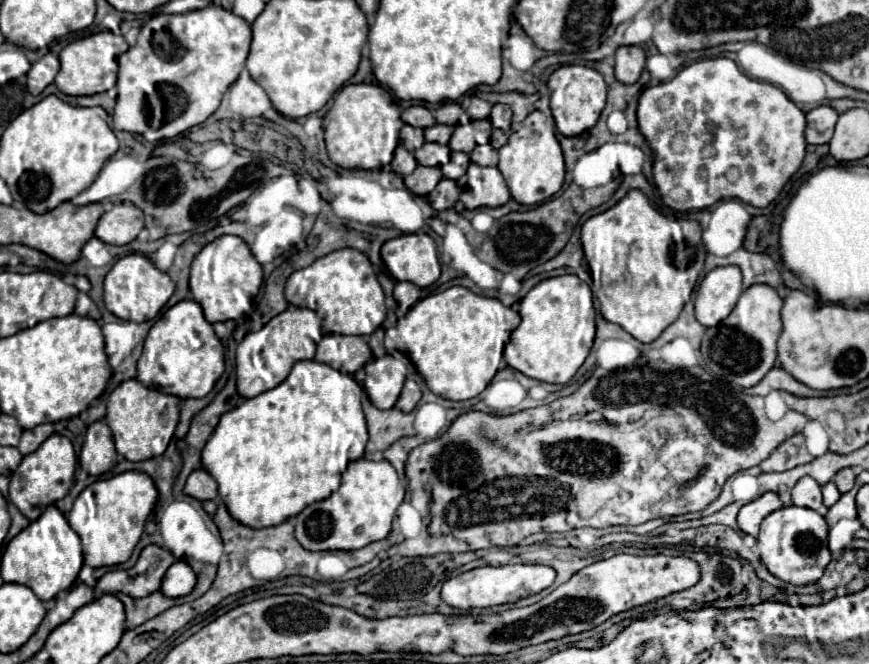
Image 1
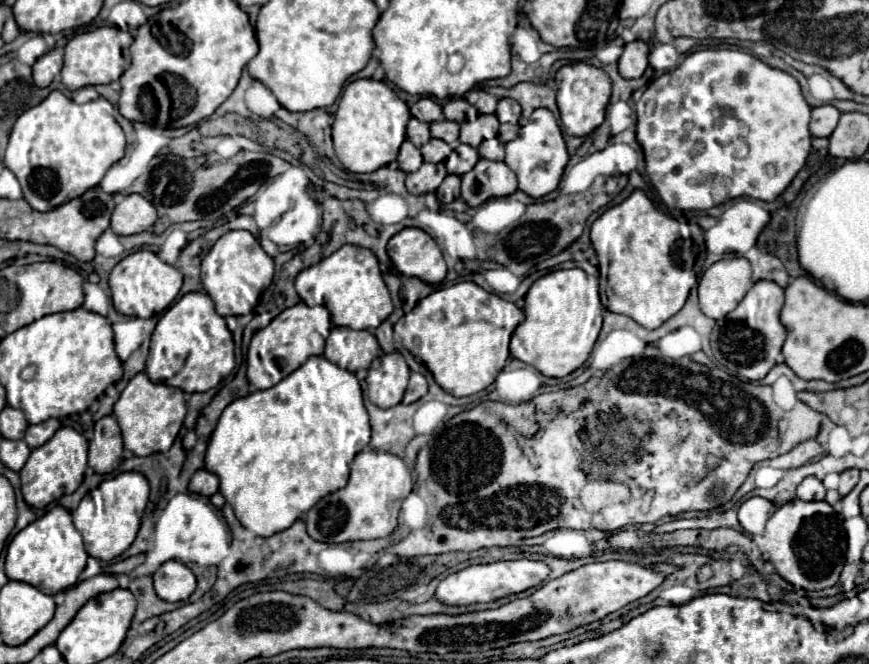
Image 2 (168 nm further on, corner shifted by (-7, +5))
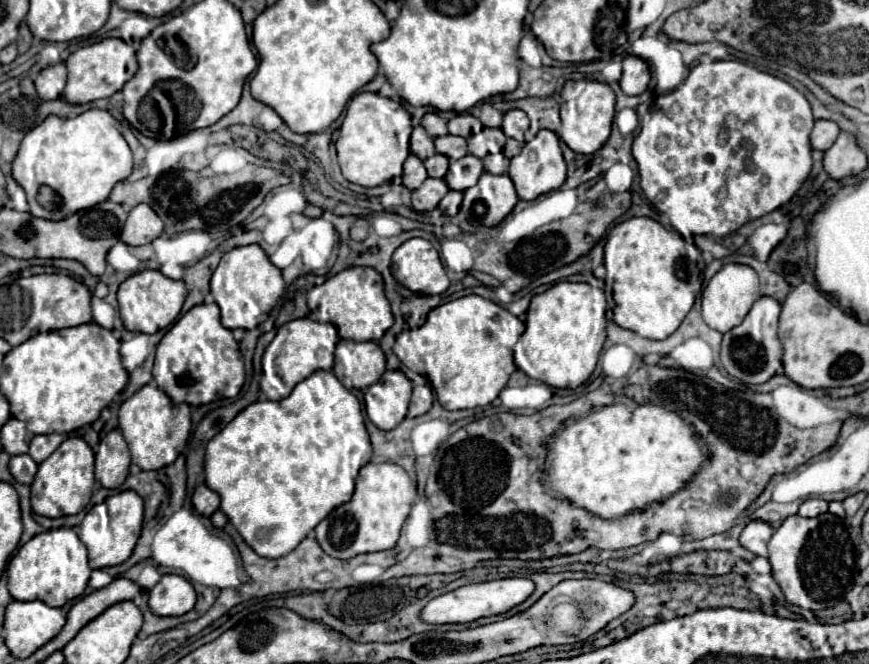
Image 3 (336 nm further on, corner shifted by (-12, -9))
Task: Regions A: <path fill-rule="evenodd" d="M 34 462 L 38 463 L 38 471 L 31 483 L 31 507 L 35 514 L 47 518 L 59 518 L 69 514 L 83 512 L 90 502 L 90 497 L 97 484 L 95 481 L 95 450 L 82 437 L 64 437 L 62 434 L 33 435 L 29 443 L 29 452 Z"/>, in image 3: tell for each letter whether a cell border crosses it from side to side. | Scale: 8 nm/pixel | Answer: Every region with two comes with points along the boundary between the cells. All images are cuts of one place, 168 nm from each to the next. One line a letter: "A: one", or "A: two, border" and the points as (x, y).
A: two, border (65, 437), (52, 451), (38, 464)

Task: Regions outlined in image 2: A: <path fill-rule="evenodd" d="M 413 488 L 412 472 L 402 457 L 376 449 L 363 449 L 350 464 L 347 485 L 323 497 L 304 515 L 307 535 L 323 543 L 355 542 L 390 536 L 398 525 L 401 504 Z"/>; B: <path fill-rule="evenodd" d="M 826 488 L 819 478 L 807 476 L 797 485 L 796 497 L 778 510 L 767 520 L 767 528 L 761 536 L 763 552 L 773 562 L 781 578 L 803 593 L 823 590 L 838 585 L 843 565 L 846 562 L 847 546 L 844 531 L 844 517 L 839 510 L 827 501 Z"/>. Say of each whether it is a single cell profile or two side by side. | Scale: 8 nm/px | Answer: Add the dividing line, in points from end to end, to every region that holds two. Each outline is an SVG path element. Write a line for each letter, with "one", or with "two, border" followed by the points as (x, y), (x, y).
A: one
B: two, border (796, 497), (805, 500), (824, 501)

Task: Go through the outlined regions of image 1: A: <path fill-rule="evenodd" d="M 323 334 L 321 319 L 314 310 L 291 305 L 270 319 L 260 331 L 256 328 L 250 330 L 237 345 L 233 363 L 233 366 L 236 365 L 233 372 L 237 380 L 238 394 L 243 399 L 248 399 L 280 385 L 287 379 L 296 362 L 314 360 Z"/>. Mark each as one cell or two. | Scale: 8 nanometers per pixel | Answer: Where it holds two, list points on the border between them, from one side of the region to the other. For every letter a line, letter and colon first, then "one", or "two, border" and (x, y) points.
A: one

